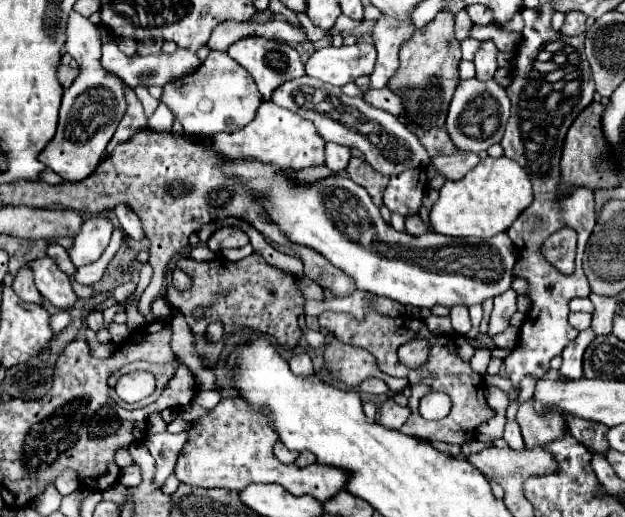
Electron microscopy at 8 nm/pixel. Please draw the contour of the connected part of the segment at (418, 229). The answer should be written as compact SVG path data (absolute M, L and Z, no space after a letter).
M408 215L406 217L406 233L410 235L424 235L428 229L424 225L424 221L418 215Z

